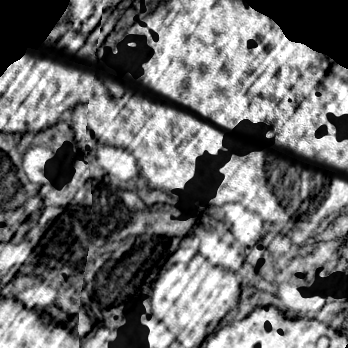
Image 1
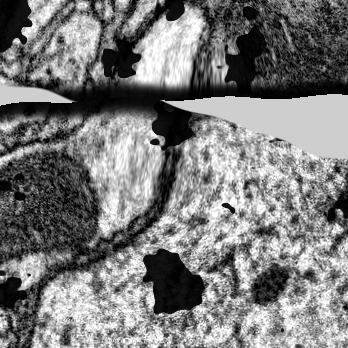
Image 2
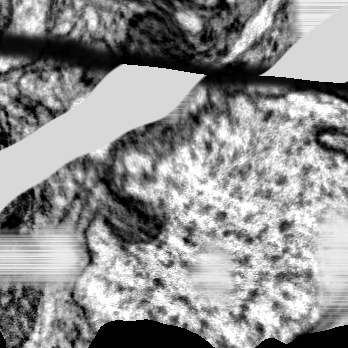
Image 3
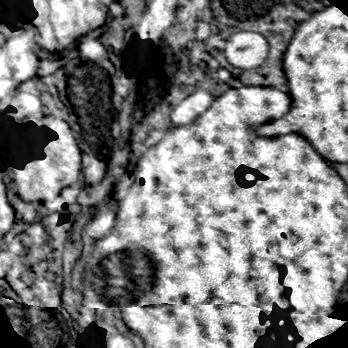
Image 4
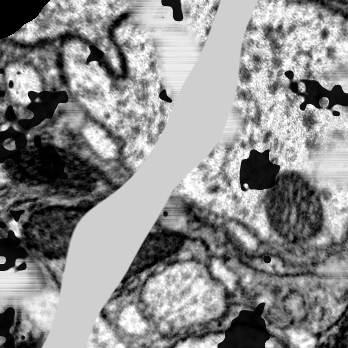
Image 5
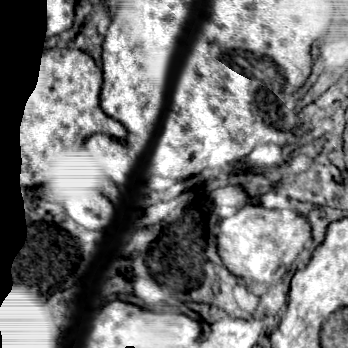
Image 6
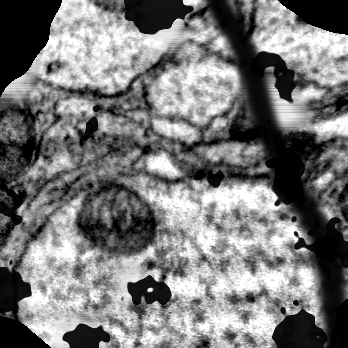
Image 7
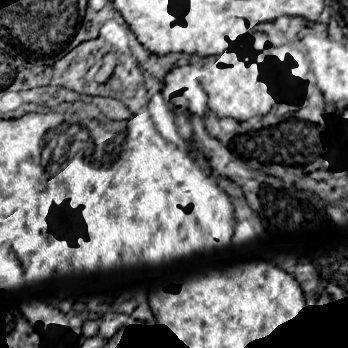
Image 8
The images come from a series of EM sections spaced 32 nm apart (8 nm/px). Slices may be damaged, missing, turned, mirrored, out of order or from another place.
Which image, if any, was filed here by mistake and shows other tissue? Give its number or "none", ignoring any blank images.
2

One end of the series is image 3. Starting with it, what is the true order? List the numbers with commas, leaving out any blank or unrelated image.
3, 6, 4, 5, 8, 7, 1

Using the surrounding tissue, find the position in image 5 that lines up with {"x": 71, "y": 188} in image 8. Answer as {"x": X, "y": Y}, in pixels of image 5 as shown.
{"x": 307, "y": 148}

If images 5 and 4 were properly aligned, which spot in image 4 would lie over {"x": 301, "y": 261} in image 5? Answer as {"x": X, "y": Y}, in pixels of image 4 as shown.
{"x": 72, "y": 276}

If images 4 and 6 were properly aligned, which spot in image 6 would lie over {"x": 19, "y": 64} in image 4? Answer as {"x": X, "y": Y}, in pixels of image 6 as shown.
{"x": 227, "y": 335}

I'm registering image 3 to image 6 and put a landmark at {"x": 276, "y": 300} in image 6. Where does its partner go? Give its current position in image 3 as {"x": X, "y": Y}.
{"x": 59, "y": 28}

